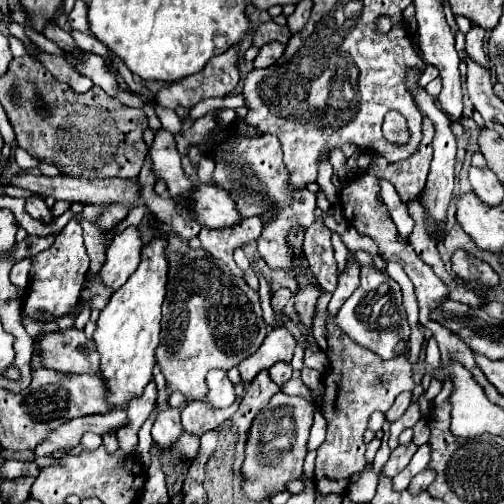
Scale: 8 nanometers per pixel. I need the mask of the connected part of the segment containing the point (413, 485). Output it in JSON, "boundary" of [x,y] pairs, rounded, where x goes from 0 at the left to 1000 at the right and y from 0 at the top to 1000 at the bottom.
{"boundary":[[[845,929],[829,938],[813,956],[810,966],[817,980],[829,980],[847,970],[847,966],[861,954],[865,940],[861,935]]]}

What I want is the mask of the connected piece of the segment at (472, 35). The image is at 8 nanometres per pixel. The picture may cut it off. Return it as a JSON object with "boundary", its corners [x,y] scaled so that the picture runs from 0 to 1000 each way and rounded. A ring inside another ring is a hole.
{"boundary":[[[937,46],[937,50],[933,50],[933,62],[925,65],[925,97],[929,97],[929,109],[933,109],[940,121],[948,121],[952,129],[968,133],[964,109],[960,109],[960,101],[956,101],[960,65],[964,65],[964,58],[956,58],[952,50]]]}

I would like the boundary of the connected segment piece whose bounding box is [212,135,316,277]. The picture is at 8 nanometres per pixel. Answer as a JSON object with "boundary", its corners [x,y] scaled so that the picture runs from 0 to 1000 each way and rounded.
{"boundary":[[[516,268],[516,276],[460,272],[456,292],[429,296],[433,308],[429,335],[421,347],[421,367],[444,375],[460,387],[468,415],[476,415],[476,435],[516,431],[520,462],[512,466],[512,498],[536,530],[560,530],[583,550],[579,514],[571,510],[567,466],[583,450],[615,450],[627,415],[627,387],[611,375],[587,375],[575,367],[575,343],[560,319],[560,296],[548,268]]]}

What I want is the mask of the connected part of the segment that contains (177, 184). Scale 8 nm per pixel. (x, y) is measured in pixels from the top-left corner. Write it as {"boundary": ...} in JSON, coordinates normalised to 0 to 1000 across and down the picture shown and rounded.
{"boundary":[[[317,256],[306,272],[306,284],[294,300],[306,339],[313,355],[325,355],[333,363],[333,379],[341,387],[373,387],[385,375],[385,363],[365,347],[357,308],[349,300],[349,284],[341,264]]]}

